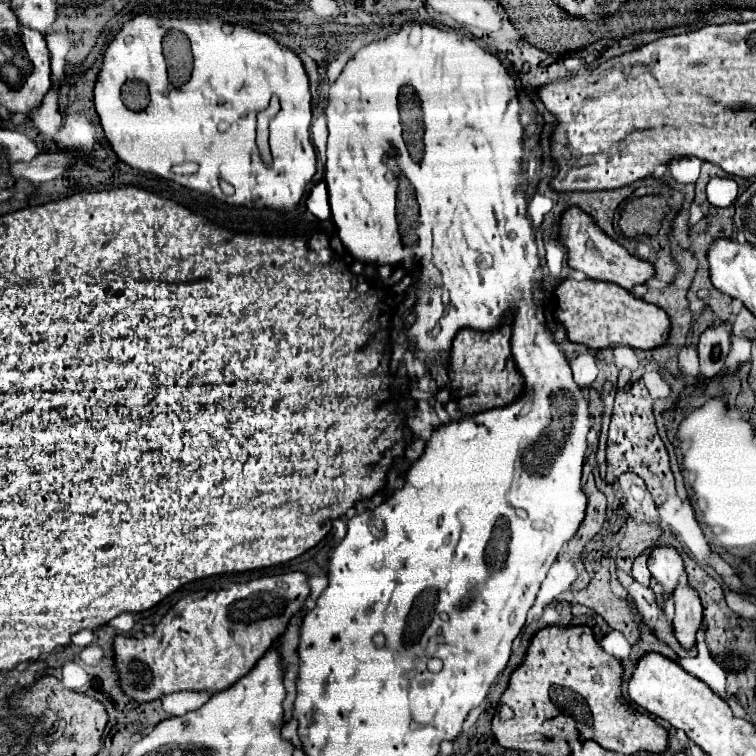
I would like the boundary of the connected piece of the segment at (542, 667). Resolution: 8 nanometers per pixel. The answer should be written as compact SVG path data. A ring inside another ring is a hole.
M546 626L532 636L522 664L512 672L508 688L500 698L500 704L508 706L514 716L502 722L496 714L492 720L492 734L504 748L542 754L542 724L558 716L558 704L552 698L560 696L560 688L568 688L582 696L582 690L590 690L586 686L598 686L598 682L620 682L620 678L620 660L606 654L596 644L588 626Z

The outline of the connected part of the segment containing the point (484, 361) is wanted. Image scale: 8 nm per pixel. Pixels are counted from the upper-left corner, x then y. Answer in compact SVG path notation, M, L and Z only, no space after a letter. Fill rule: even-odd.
M504 324L494 332L460 330L452 342L448 368L452 380L452 398L456 398L458 394L458 404L464 414L476 414L482 410L510 404L514 396L518 396L522 390L522 380L510 352L510 324Z

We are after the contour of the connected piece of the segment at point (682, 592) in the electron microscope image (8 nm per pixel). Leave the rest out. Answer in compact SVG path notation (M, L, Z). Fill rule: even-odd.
M680 584L674 592L676 616L674 616L674 636L684 650L696 646L696 634L702 624L702 604L694 588Z

